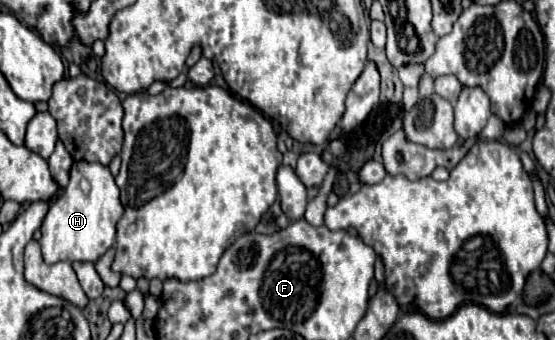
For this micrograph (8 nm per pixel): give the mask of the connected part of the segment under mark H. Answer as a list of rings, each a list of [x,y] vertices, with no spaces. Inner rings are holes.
[[[75,162],[71,168],[71,180],[59,200],[49,208],[43,226],[41,226],[41,252],[47,264],[55,264],[59,260],[69,262],[97,262],[115,242],[115,224],[125,212],[119,200],[119,188],[109,168],[101,164]],[[81,178],[91,182],[91,192],[83,194],[79,188]]]

